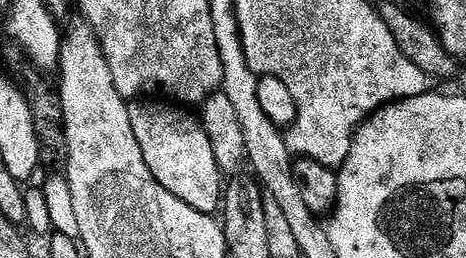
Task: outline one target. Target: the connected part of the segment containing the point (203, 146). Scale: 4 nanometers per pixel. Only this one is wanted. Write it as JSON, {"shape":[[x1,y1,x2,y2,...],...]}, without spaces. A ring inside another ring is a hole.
{"shape":[[133,99,128,102,128,107,131,131,135,131,135,139,139,139,139,147,151,175,155,175,158,183,167,187,167,191,171,191,175,199,183,199,187,207,195,207,195,211,200,213,216,214,223,205,223,174,215,163,215,151,211,151,207,131,203,131,200,120,194,114,192,117,188,108,178,107,161,99]]}

